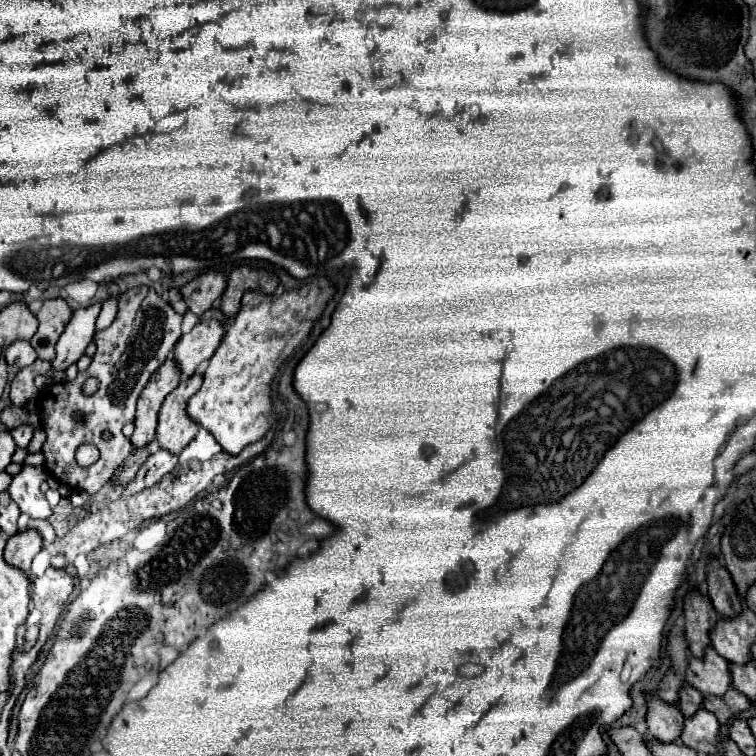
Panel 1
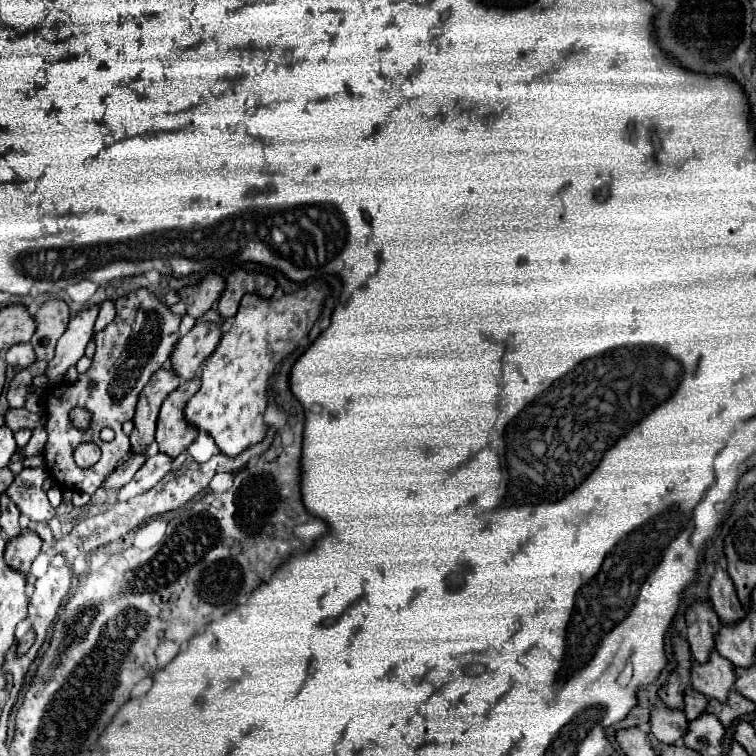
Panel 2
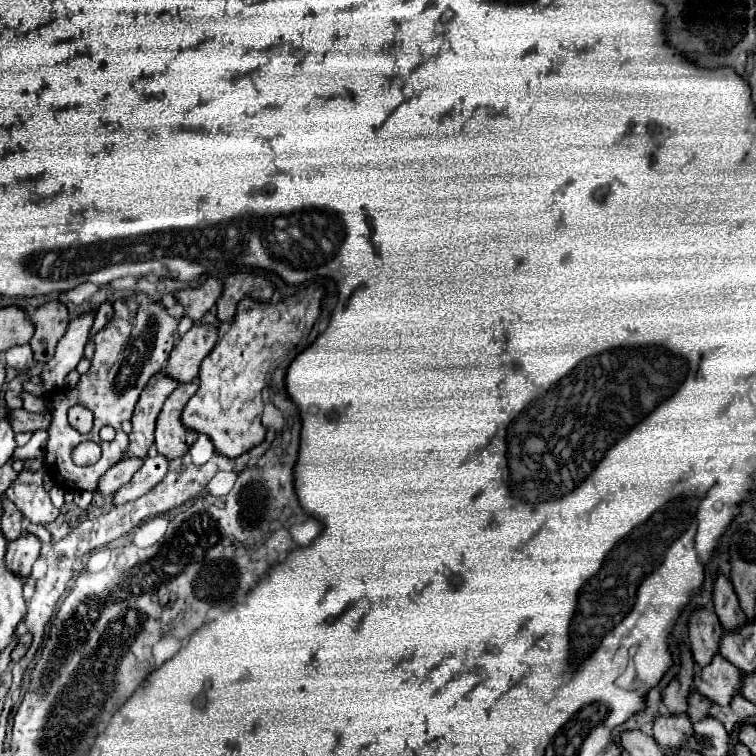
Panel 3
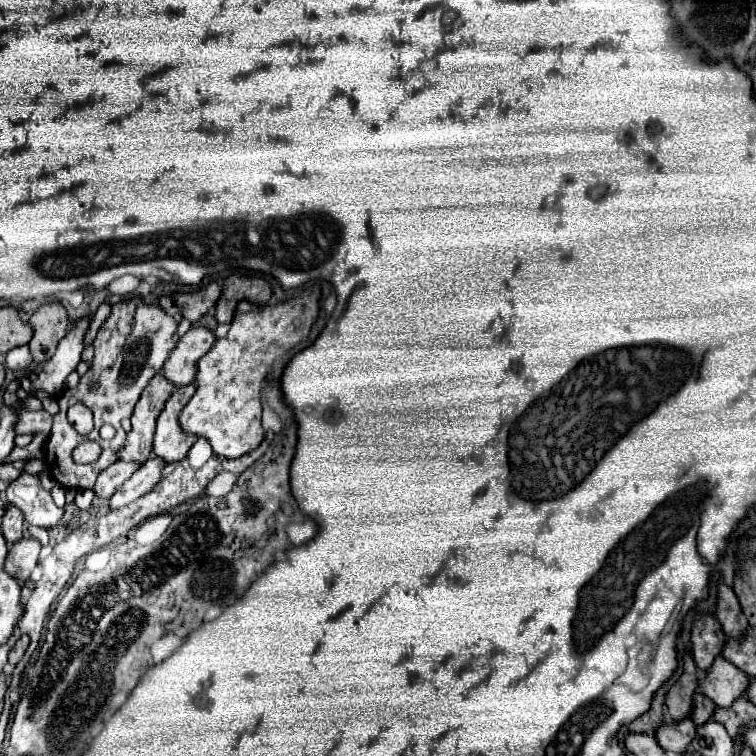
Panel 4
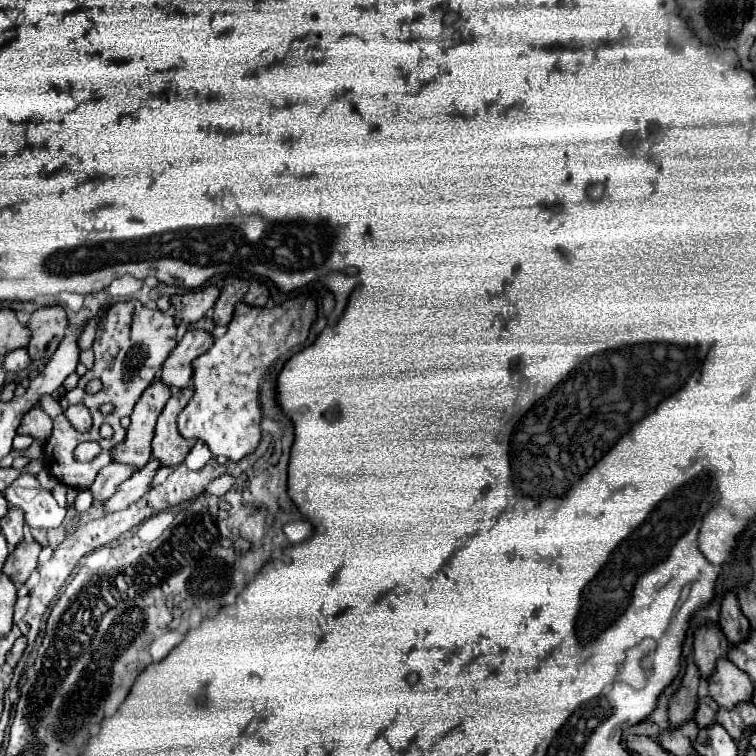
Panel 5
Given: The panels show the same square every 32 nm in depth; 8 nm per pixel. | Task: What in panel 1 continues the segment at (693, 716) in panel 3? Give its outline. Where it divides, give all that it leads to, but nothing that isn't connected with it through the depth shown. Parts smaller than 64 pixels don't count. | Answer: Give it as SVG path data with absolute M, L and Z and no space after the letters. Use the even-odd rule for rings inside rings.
M684 684L682 688L680 688L680 692L678 692L678 696L680 696L680 700L678 700L678 708L680 708L680 712L688 718L688 716L692 716L700 706L702 706L702 694L696 690L696 688L692 688L690 684Z

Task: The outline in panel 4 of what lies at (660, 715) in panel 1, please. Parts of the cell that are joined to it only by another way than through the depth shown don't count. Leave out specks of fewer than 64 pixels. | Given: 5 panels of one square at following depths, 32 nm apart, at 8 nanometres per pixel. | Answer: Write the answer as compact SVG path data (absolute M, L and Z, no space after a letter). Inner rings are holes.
M682 718L678 722L670 720L670 722L662 722L658 728L656 728L656 740L658 744L668 750L668 752L676 752L676 754L682 754L686 752L686 746L690 744L690 740L694 738L696 730L694 730L694 722L690 718Z

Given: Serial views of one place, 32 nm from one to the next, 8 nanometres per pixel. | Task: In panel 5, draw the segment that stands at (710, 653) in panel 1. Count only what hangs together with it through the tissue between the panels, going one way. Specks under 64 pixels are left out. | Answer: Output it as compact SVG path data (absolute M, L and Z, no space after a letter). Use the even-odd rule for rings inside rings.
M720 658L716 662L714 676L706 680L706 686L712 700L716 700L724 710L732 710L738 702L750 700L754 690L752 680L726 658Z

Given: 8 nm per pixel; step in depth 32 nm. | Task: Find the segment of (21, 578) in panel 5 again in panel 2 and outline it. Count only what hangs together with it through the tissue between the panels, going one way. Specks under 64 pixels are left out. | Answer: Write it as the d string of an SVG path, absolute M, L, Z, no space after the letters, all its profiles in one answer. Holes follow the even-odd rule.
M24 532L24 534L8 540L4 560L10 568L14 568L22 574L28 574L32 560L40 552L40 546L42 546L42 540L36 532Z

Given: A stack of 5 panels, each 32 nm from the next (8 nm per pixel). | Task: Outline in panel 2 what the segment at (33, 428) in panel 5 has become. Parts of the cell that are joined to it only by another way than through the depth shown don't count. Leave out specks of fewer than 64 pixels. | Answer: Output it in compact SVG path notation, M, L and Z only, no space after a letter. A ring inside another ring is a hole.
M8 408L4 414L4 424L8 424L10 430L20 430L20 428L38 428L46 424L44 414L32 414L26 408Z

